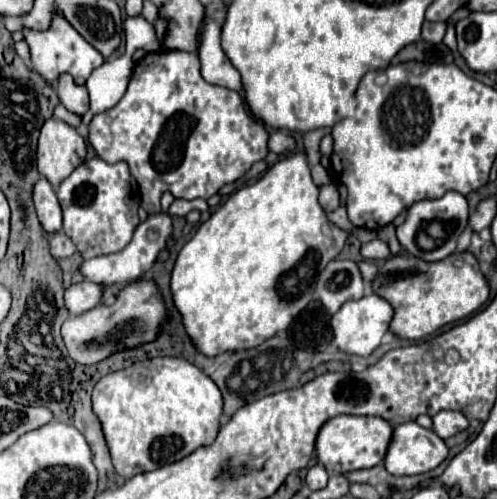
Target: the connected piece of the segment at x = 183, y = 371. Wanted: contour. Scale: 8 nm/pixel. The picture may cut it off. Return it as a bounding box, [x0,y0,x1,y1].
[92,358,222,480]

